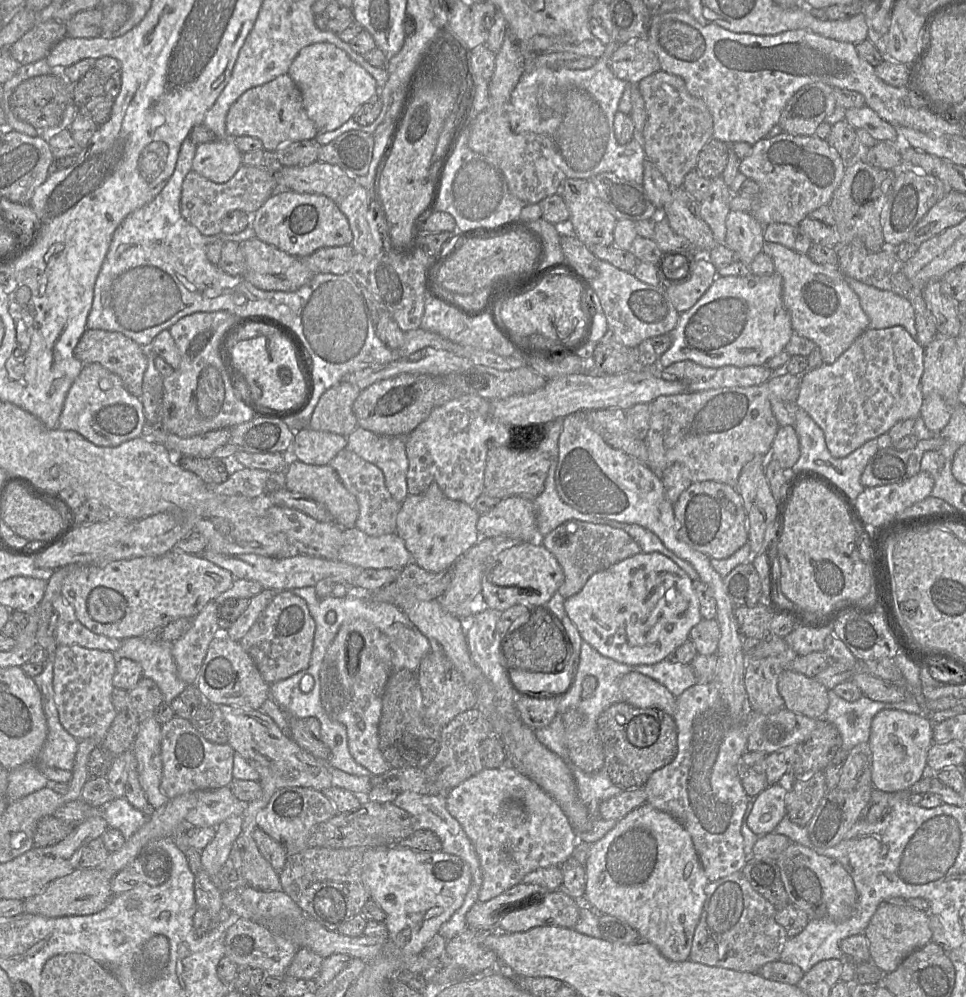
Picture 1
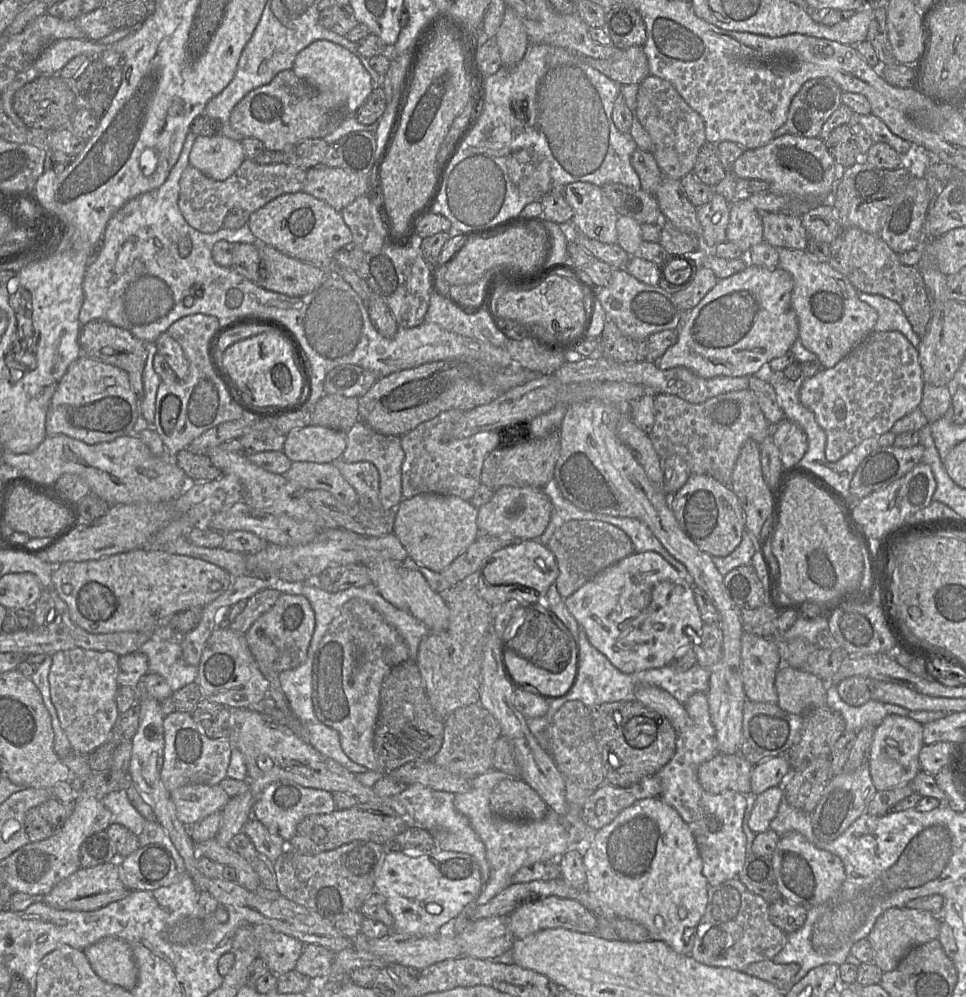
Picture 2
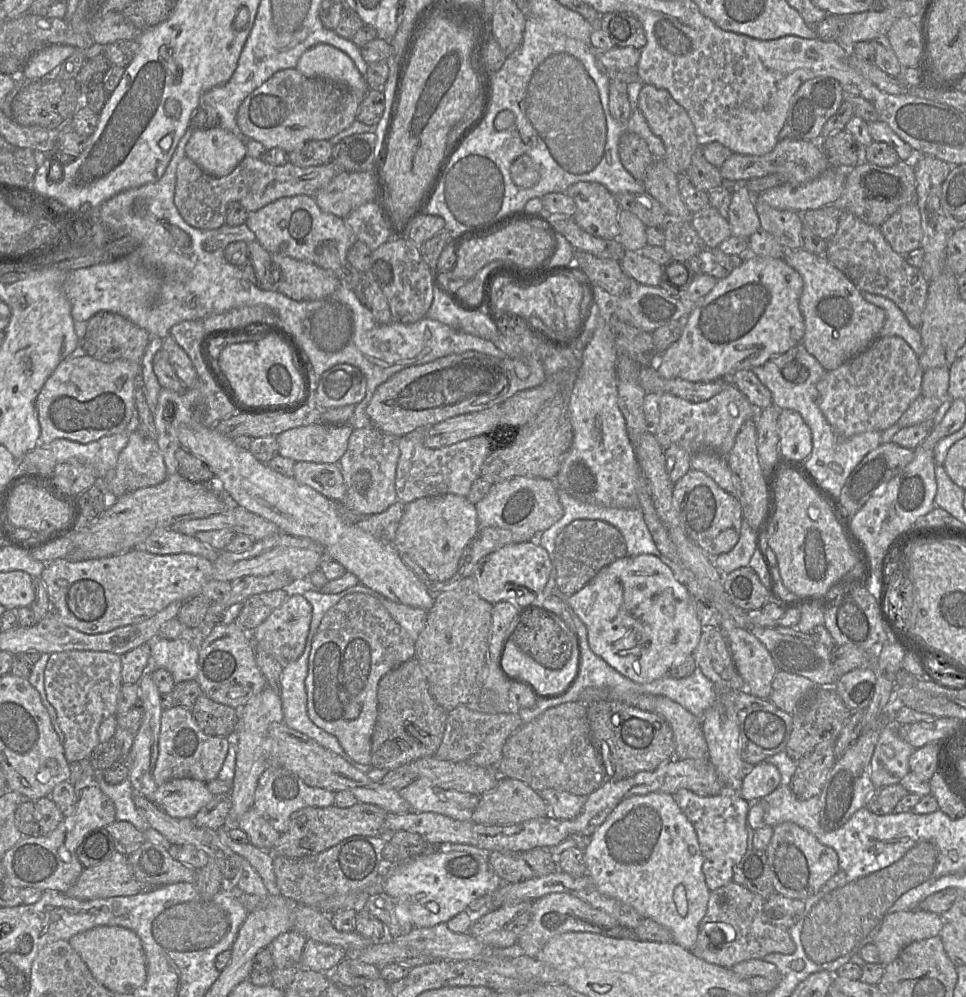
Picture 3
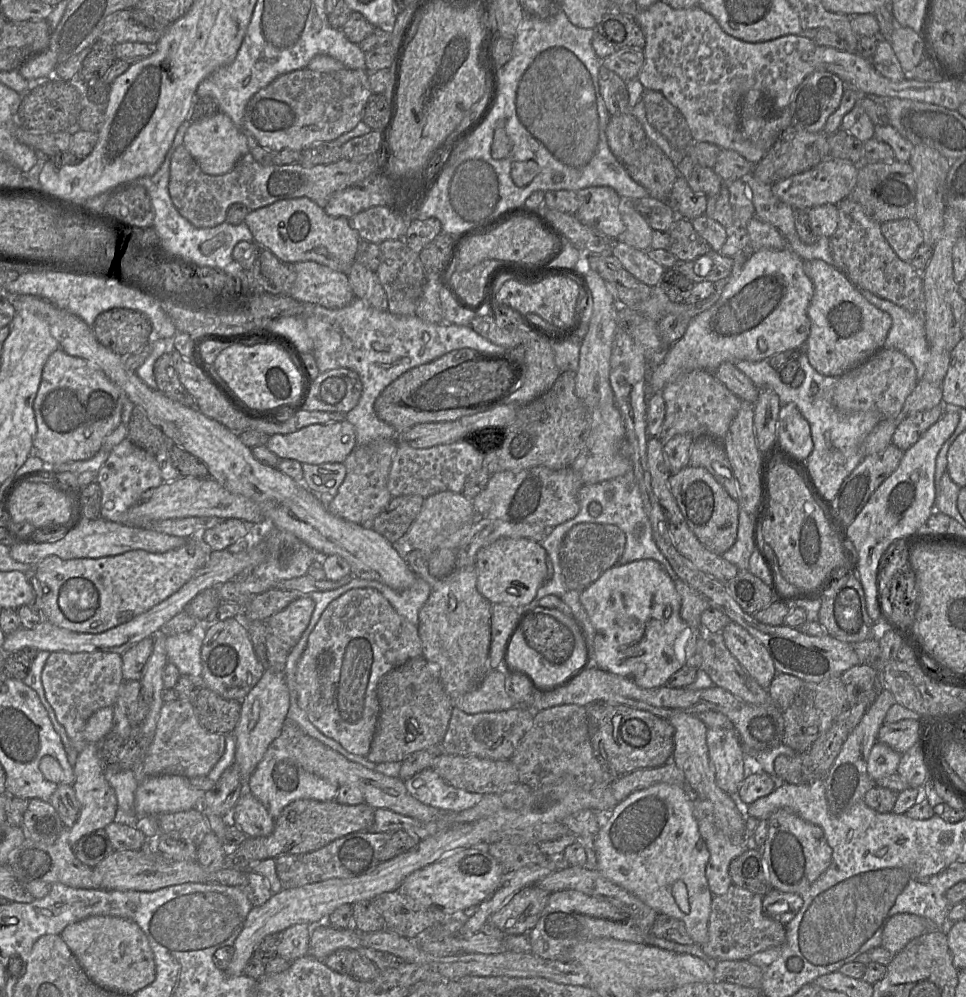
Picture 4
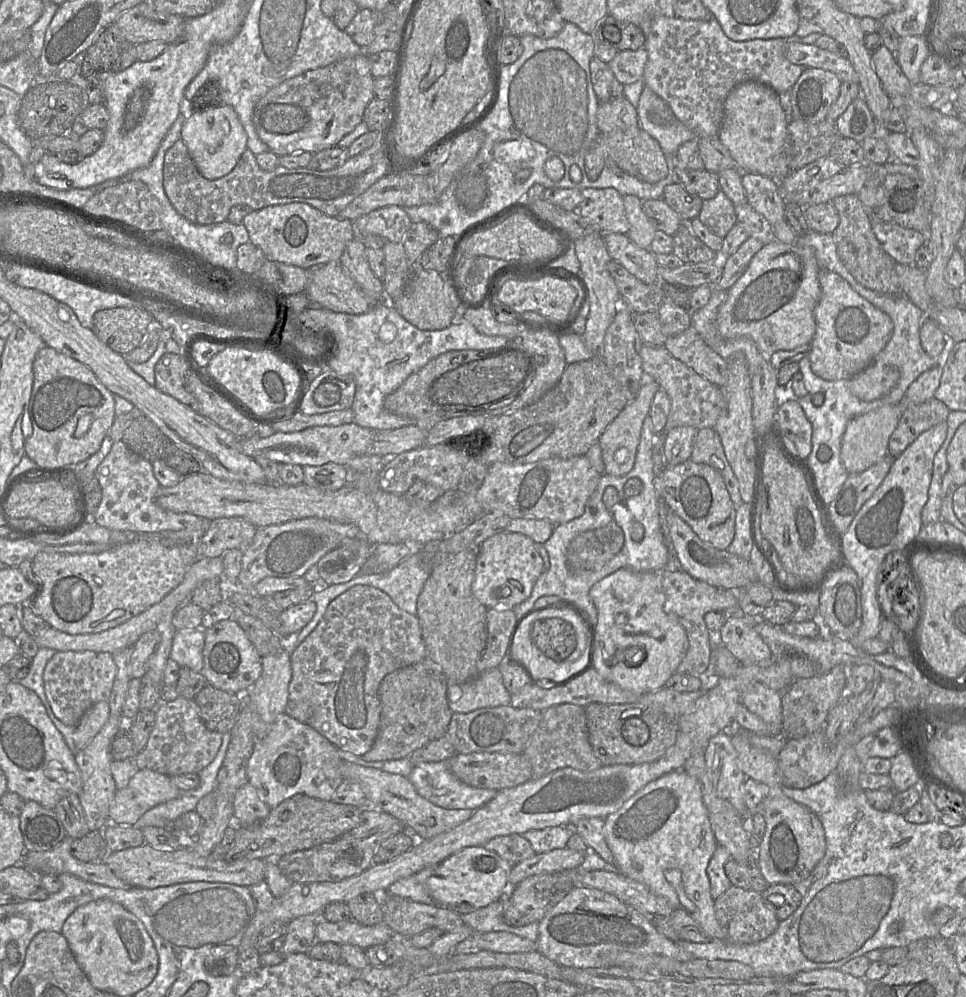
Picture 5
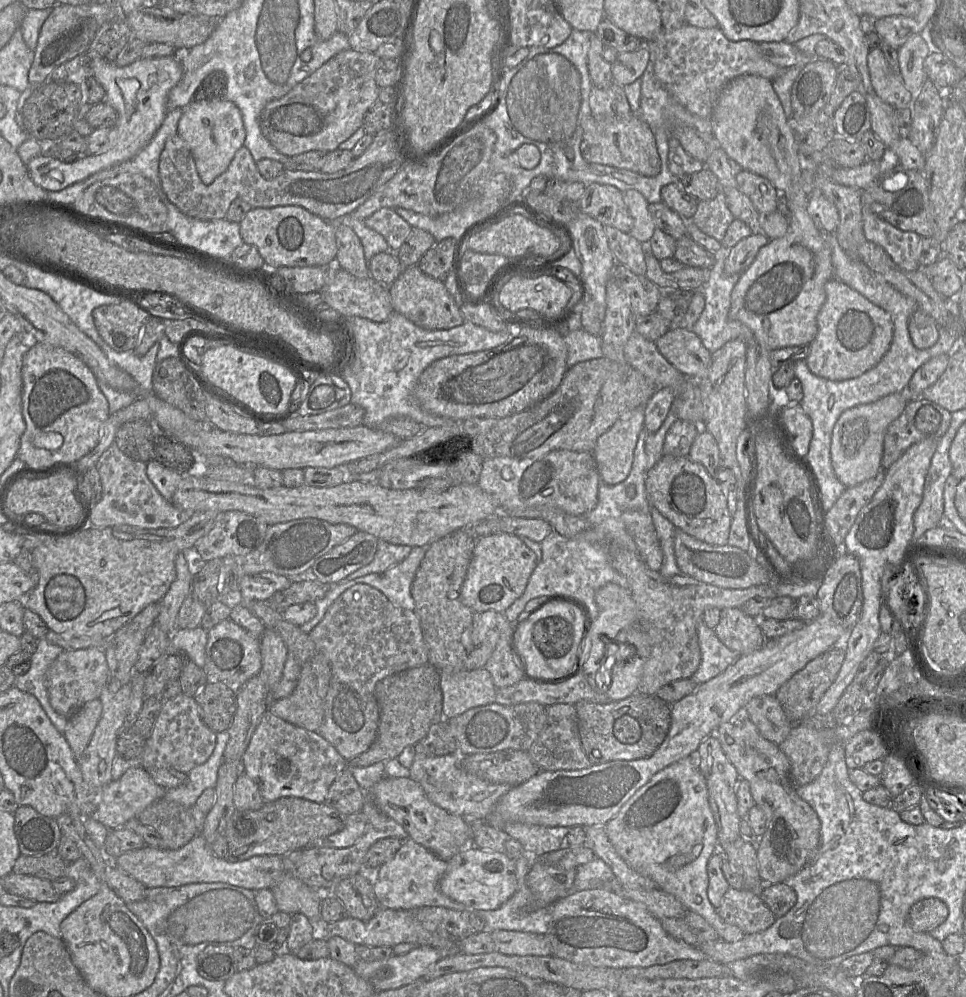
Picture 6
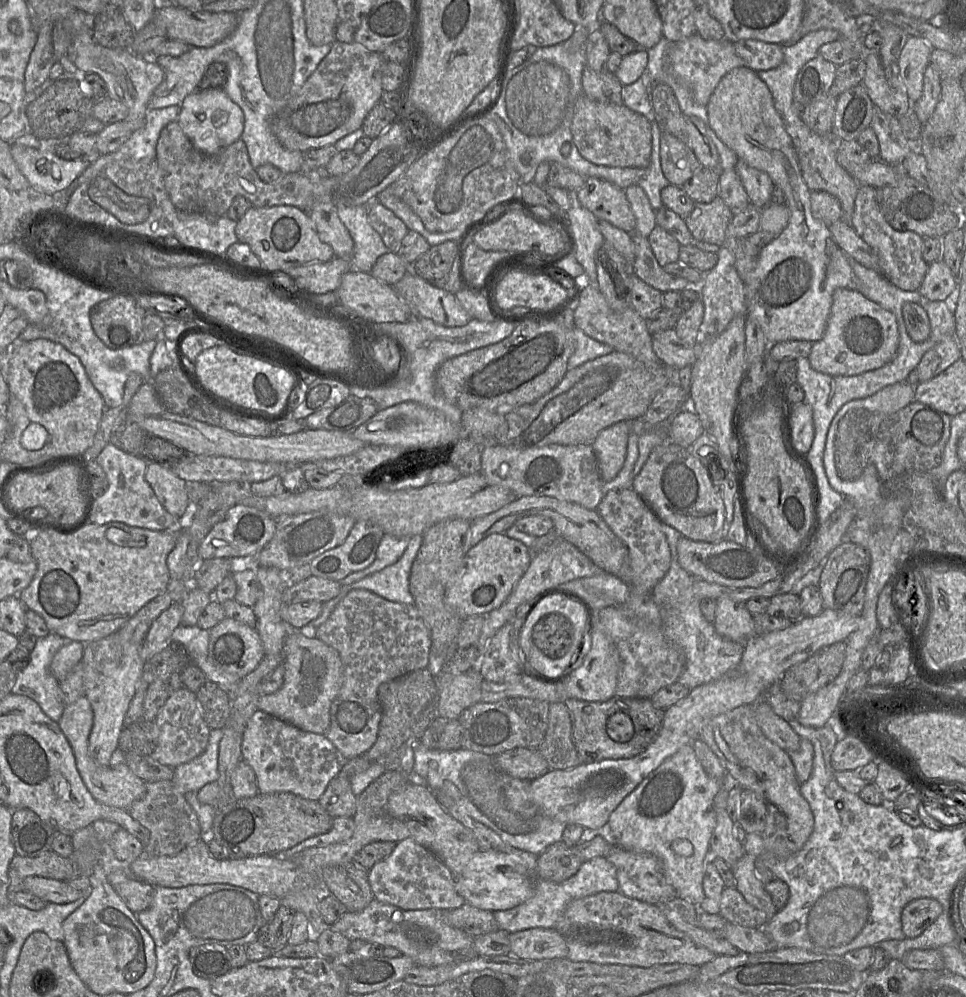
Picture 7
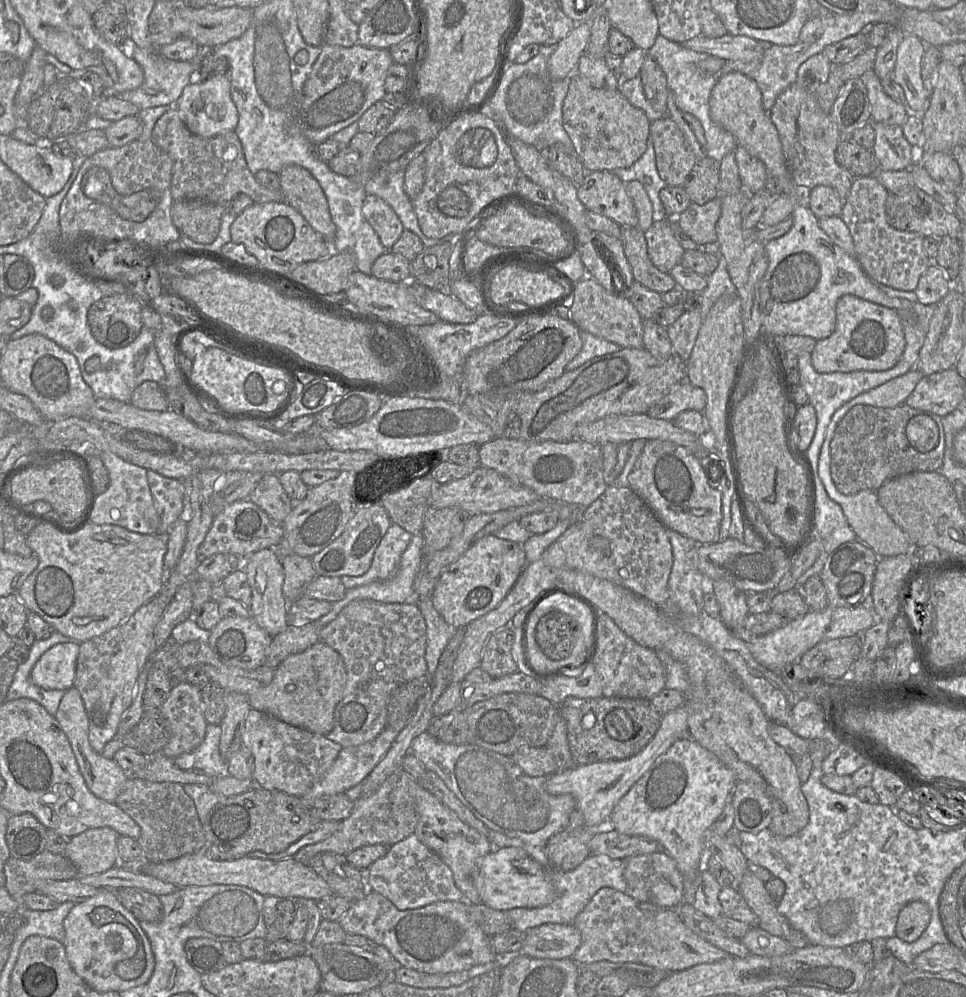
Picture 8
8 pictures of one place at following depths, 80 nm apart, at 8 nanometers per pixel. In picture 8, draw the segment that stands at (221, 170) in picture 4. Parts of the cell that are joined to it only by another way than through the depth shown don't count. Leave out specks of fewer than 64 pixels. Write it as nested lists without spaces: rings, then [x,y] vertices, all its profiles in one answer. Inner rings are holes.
[[[227,73],[187,85],[176,103],[176,109],[188,129],[201,137],[213,137],[223,132],[234,131],[239,121],[239,113],[231,97],[231,83]]]

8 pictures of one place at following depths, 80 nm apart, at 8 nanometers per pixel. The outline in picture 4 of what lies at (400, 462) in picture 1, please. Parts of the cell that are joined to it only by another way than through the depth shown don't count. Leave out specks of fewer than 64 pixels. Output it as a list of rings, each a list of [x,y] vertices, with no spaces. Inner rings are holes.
[[[380,440],[366,445],[357,445],[343,462],[347,474],[337,494],[329,502],[328,511],[360,525],[372,521],[384,511],[393,498],[387,482],[396,451],[396,440]]]

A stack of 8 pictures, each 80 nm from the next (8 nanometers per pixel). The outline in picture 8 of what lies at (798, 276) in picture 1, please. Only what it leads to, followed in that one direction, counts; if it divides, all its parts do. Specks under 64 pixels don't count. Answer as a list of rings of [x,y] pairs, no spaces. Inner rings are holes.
[[[846,294],[837,301],[833,333],[816,342],[811,361],[819,373],[884,371],[899,362],[905,347],[906,340],[898,311]]]

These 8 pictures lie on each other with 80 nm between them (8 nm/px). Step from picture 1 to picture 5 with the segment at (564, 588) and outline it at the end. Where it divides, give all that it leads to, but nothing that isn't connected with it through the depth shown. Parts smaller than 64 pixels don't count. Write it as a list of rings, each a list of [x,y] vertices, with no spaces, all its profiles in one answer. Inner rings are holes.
[[[612,520],[606,527],[575,535],[567,551],[566,564],[573,575],[599,569],[624,545],[624,533]]]

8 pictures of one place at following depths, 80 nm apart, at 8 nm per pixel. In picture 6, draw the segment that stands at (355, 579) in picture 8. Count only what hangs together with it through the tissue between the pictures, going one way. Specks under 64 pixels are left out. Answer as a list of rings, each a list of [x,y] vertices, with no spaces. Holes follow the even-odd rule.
[[[378,539],[377,550],[373,560],[369,564],[354,571],[340,582],[354,580],[371,573],[384,572],[390,567],[402,562],[409,555],[411,550],[412,547],[409,545],[397,545]]]

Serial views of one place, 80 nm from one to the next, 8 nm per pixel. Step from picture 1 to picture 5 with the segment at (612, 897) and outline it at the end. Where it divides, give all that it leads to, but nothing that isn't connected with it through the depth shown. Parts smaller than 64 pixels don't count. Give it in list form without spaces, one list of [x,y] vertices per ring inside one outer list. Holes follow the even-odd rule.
[[[681,769],[649,782],[618,811],[605,818],[604,833],[618,872],[646,885],[653,894],[666,898],[675,909],[681,909],[678,894],[667,880],[670,871],[680,871],[686,896],[694,903],[691,914],[702,931],[709,939],[728,939],[727,930],[716,918],[707,874],[718,842],[703,802],[701,786],[694,777]]]

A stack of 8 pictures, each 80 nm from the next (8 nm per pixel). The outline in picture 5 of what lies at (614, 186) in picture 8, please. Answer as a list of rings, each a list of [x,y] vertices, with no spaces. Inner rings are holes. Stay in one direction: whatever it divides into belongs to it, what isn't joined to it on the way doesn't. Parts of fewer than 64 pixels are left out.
[[[585,188],[582,201],[577,207],[581,217],[593,223],[602,233],[627,235],[629,222],[623,197],[614,188]]]

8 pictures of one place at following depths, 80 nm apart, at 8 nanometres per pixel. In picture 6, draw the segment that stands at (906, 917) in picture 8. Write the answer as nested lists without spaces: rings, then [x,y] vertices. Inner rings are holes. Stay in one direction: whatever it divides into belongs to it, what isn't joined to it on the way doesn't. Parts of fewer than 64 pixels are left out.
[[[924,898],[912,905],[909,924],[914,931],[930,932],[945,922],[949,914],[947,905],[938,898]]]

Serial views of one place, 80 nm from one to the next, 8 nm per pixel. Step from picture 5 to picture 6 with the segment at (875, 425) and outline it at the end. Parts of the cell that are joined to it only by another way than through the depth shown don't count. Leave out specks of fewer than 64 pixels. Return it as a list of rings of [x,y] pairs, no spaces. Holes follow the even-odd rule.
[[[902,393],[889,394],[875,402],[862,404],[845,410],[838,418],[833,428],[831,437],[831,462],[837,478],[846,488],[861,484],[877,475],[880,470],[884,448],[884,436],[888,426],[896,420],[907,405]],[[856,423],[859,432],[848,438],[848,446],[845,453],[845,441],[843,450],[843,438],[850,424]]]

